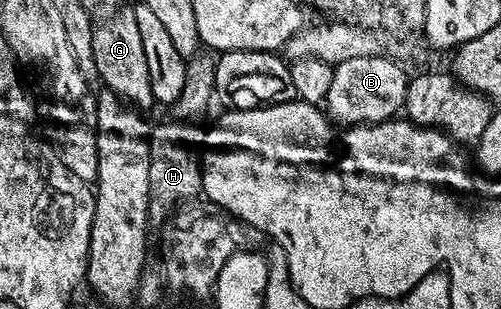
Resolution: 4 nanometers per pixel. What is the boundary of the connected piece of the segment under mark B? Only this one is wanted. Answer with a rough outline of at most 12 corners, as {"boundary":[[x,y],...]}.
{"boundary":[[400,61],[334,66],[323,103],[344,128],[396,119],[410,79]]}

